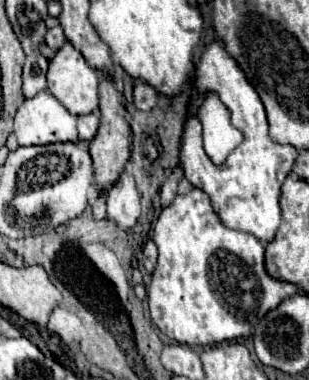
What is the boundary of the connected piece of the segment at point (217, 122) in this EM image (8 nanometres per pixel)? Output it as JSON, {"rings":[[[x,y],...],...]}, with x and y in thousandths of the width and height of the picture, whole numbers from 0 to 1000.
{"rings":[[[670,239],[657,271],[625,292],[657,329],[663,403],[696,434],[722,434],[741,403],[786,371],[786,350],[748,329],[748,297],[702,245]]]}

